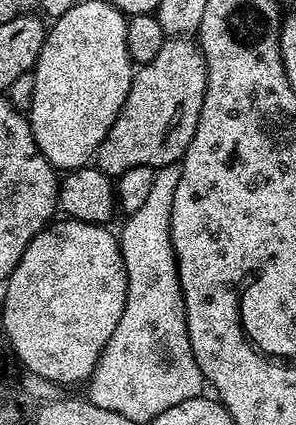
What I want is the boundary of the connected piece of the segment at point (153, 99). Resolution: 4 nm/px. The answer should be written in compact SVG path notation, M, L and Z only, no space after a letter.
M191 37L164 38L157 57L132 74L129 97L125 97L125 105L121 105L121 113L117 113L105 141L101 141L94 166L118 177L129 169L158 169L179 163L193 141L193 133L197 133L206 88L207 62L198 42Z

